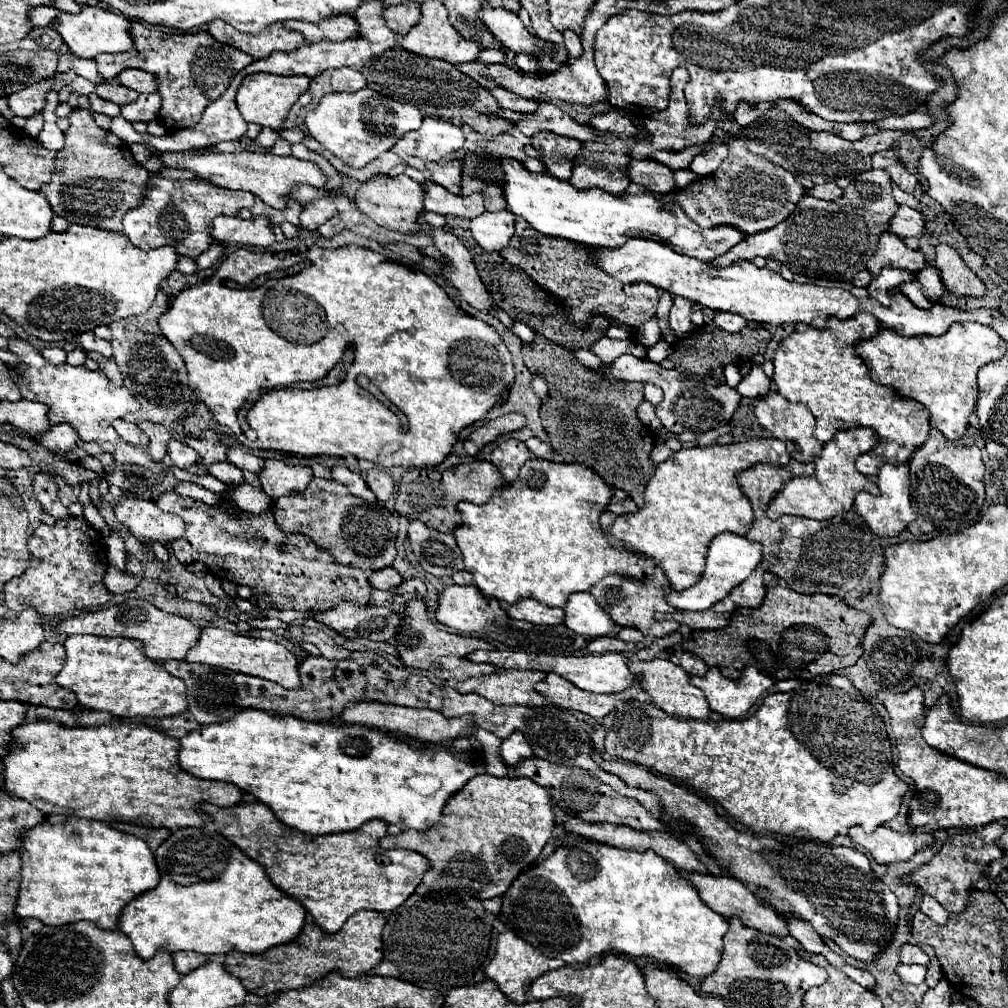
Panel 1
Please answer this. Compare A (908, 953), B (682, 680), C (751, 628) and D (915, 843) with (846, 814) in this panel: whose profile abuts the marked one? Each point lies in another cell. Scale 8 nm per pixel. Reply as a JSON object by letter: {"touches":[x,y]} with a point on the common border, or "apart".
{"A":"apart","B":{"touches":[676,715]},"C":{"touches":[830,673]},"D":{"touches":[863,829]}}

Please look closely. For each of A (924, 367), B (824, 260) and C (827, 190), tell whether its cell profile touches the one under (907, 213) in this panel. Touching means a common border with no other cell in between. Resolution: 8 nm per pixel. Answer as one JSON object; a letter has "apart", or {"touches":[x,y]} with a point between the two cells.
{"A":"apart","B":{"touches":[892,217]},"C":"apart"}

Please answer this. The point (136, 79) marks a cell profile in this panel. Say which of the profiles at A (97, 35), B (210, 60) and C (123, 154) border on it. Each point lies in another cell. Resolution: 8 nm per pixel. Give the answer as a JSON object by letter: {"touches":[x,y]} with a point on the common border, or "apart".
{"A":"apart","B":{"touches":[143,71]},"C":"apart"}

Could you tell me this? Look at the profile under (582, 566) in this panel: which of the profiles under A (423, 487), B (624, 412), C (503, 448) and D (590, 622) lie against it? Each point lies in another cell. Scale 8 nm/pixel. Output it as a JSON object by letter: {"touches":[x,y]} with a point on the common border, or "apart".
{"A":{"touches":[473,503]},"B":{"touches":[588,467]},"C":{"touches":[519,472]},"D":{"touches":[569,595]}}

